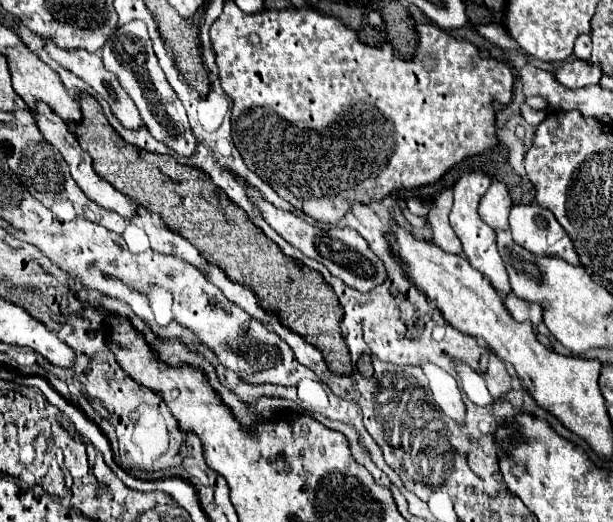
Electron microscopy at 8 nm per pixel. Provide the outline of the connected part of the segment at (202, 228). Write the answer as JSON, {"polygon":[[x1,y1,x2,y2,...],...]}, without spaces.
{"polygon":[[86,92,78,94,82,122,74,124,80,146,92,156,94,170,130,200,158,214,164,224,194,244,208,262,226,270,234,282,248,284,266,310,278,312,284,326,300,334,306,342,322,350,326,364,336,374,352,374,348,346,340,332,342,306,332,286,316,270,282,254,282,250,248,220,248,214,236,206,224,190,212,184,212,178,196,168,176,162,172,156,140,150,124,142,108,124,98,100]]}

